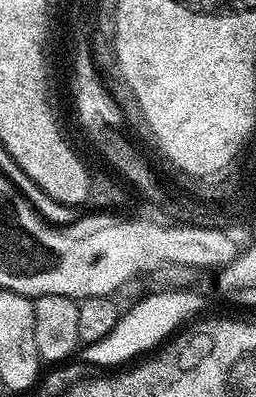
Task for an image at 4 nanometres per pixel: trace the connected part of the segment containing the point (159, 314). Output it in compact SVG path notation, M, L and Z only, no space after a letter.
M162 290L159 294L150 294L147 298L140 299L127 314L125 311L119 317L116 328L112 328L112 332L108 332L104 340L83 345L80 358L82 354L83 360L90 366L121 367L123 364L133 363L139 356L161 347L171 335L181 331L189 320L197 319L197 314L205 306L205 300L194 290Z

